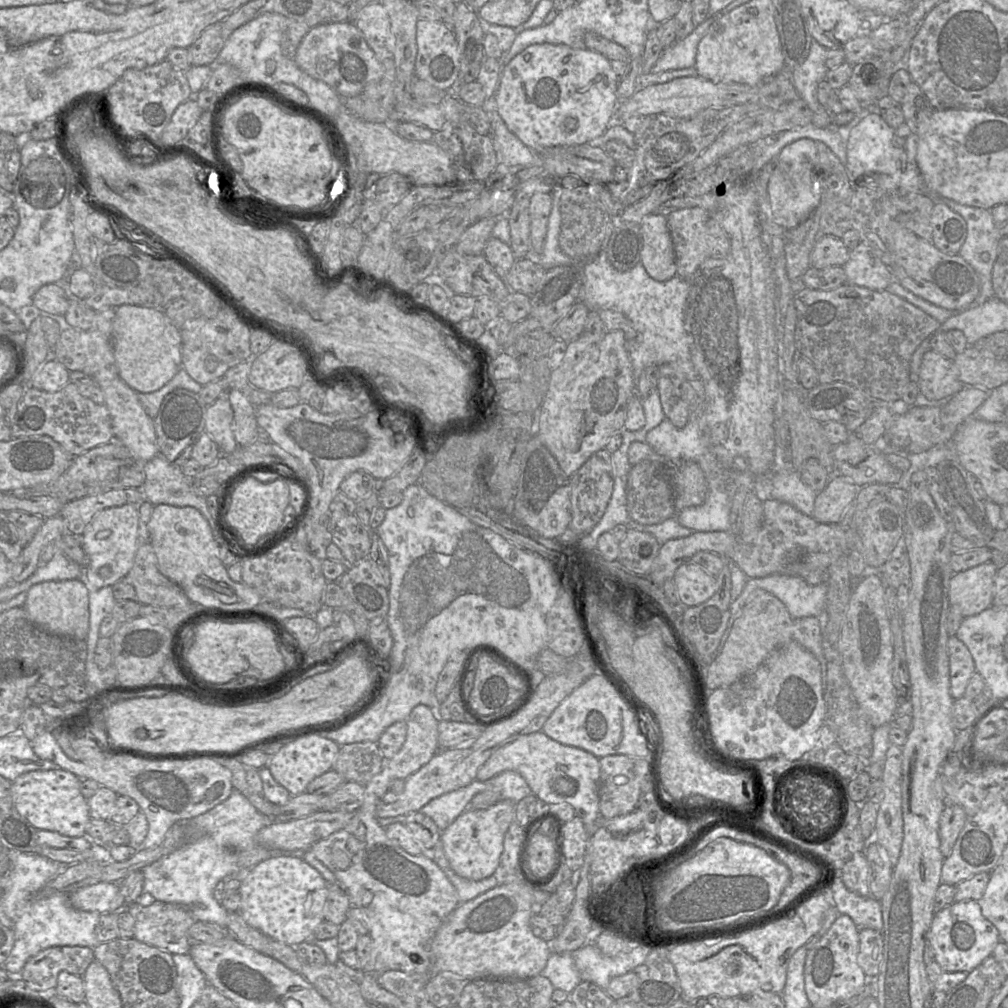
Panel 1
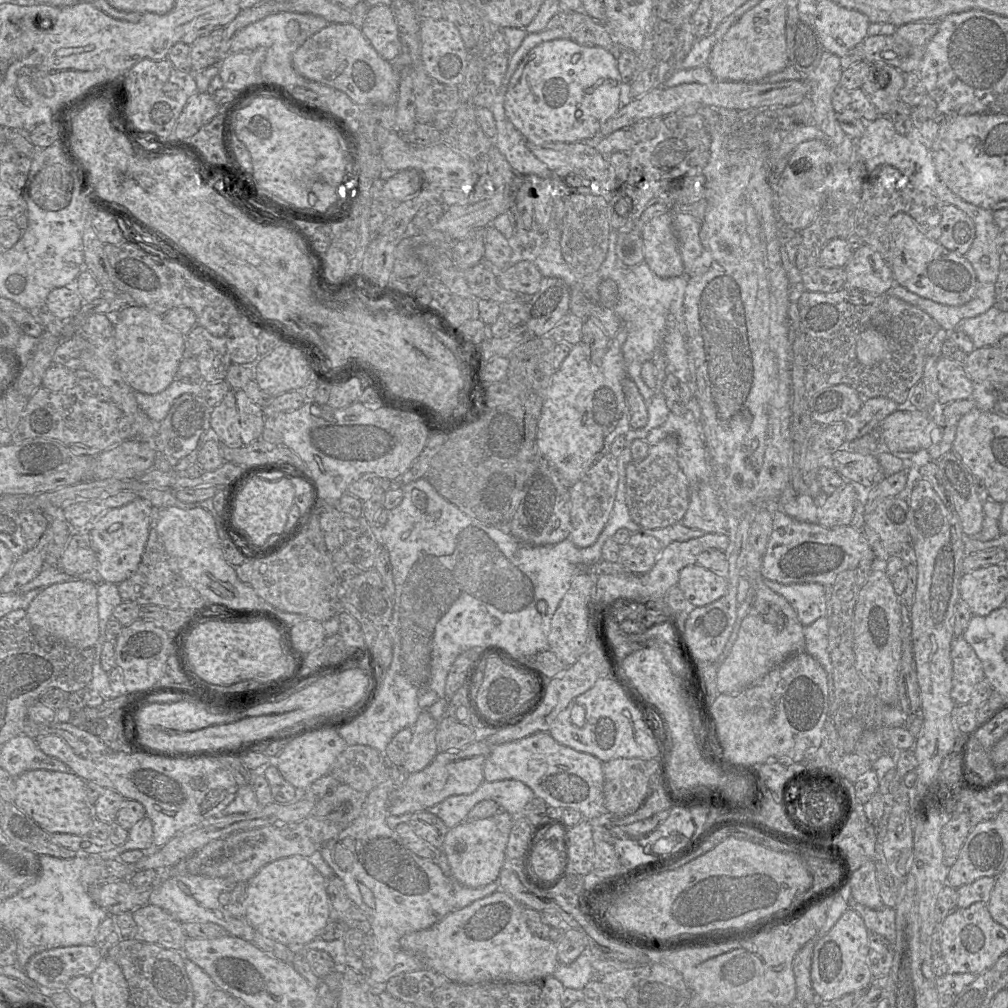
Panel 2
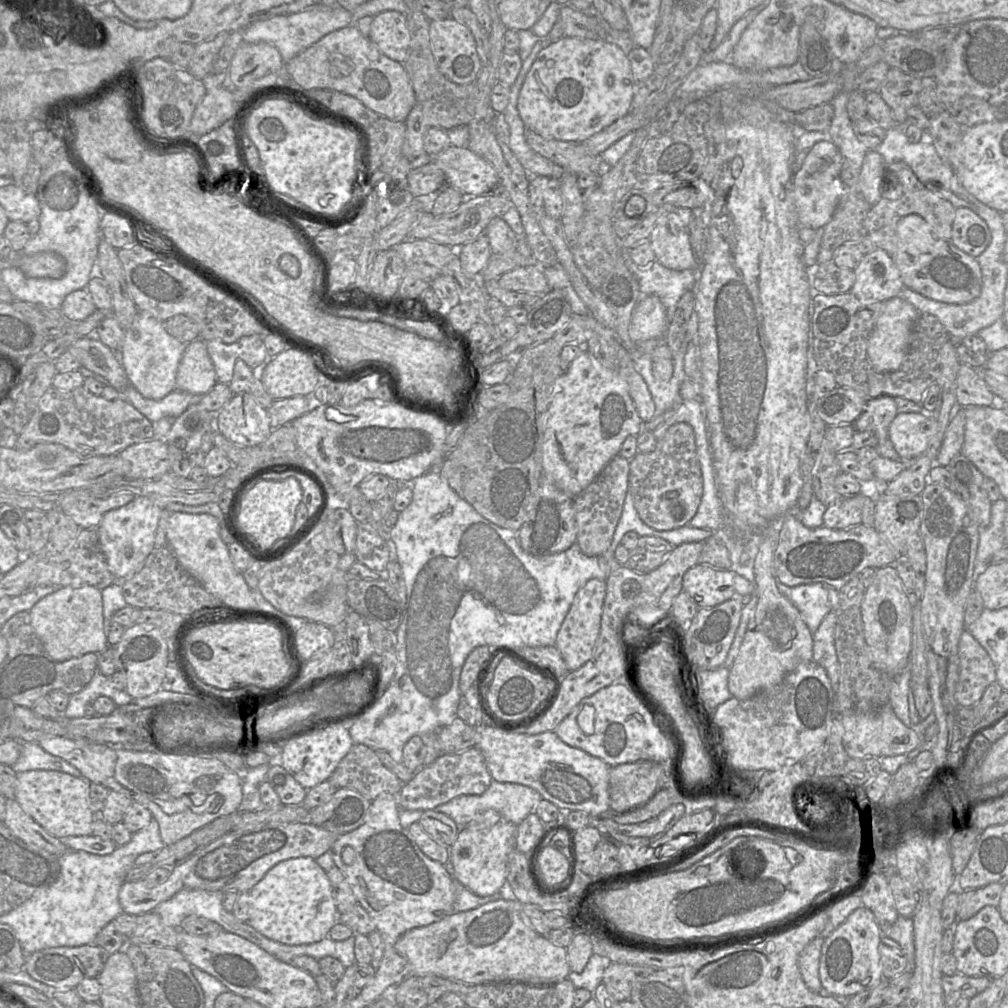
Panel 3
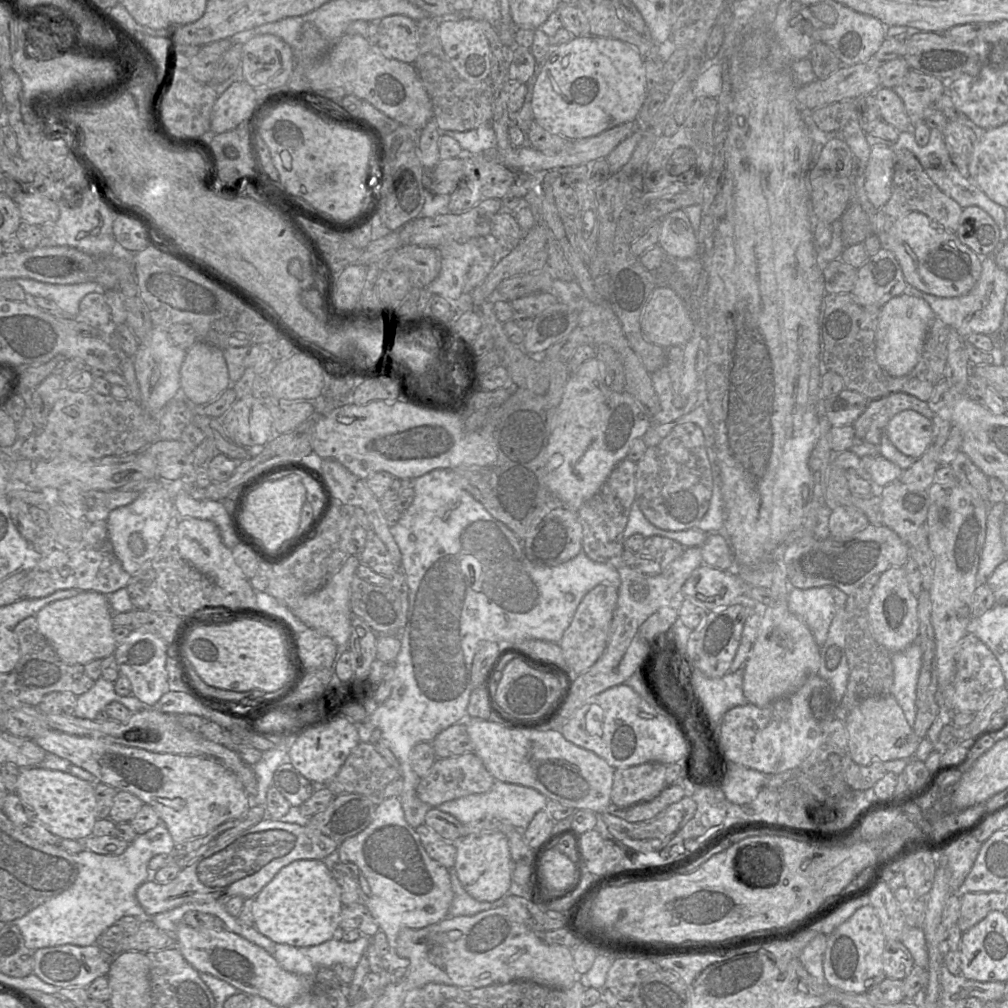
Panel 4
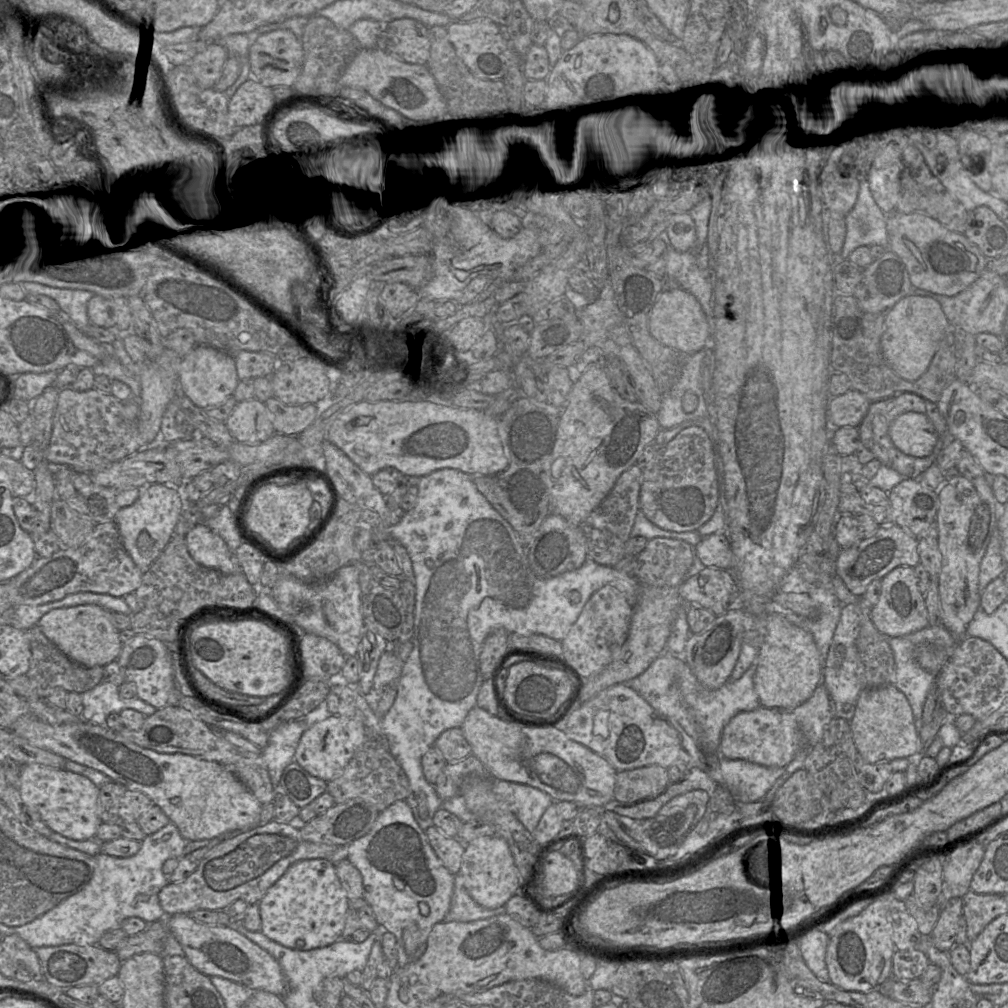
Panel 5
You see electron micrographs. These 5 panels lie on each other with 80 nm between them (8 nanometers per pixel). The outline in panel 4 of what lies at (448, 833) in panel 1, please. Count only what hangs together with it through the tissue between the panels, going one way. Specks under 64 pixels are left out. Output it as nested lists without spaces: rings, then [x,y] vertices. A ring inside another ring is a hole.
[[[504,832],[462,837],[457,844],[455,872],[467,891],[475,900],[493,902],[505,897],[512,886],[513,861],[509,842]]]

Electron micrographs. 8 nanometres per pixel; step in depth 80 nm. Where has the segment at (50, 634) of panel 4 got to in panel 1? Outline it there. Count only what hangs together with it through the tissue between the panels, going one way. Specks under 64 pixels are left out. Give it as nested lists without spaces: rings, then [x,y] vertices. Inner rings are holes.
[[[79,579],[47,581],[27,591],[24,609],[29,620],[40,629],[63,637],[85,640],[89,630],[89,589]]]

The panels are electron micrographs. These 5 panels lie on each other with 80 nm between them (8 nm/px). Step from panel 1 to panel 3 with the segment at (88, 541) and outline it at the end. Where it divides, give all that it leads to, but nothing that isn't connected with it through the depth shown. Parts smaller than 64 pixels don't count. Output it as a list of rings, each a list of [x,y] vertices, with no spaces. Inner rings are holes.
[[[136,496],[131,502],[108,511],[96,528],[100,548],[117,581],[127,580],[138,573],[154,547],[162,508],[148,497]]]

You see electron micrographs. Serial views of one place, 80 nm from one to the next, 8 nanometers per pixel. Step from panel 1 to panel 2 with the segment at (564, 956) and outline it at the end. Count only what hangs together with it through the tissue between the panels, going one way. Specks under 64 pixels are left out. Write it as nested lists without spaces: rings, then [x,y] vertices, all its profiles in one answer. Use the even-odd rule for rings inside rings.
[[[588,949],[571,964],[559,963],[553,976],[558,979],[565,988],[582,990],[585,985],[595,978],[593,969],[593,953]]]

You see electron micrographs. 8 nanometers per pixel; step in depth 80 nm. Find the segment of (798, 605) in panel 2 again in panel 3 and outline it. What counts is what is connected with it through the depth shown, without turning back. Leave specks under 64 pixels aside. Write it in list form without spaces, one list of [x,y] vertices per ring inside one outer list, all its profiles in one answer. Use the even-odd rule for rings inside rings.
[[[778,582],[779,592],[799,611],[803,621],[813,634],[824,617],[832,610],[829,601],[830,587],[822,584],[805,584],[789,587]]]

